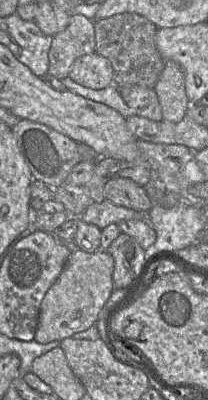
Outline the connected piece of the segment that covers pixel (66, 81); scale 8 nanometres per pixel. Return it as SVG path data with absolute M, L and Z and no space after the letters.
M66 77L61 82L70 91L86 99L102 103L116 111L123 117L128 118L134 116L134 111L128 107L121 97L119 90L115 85L110 85L104 89L93 90L79 85L74 82L70 77Z

